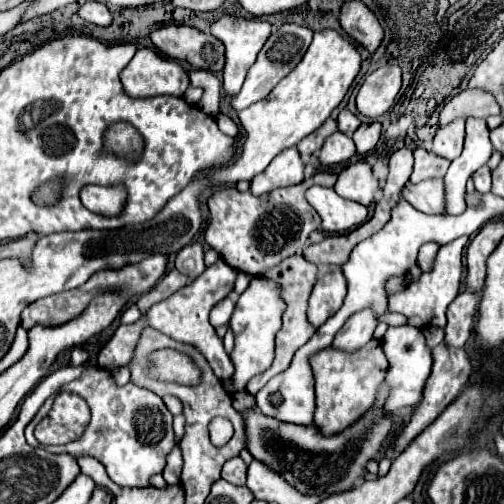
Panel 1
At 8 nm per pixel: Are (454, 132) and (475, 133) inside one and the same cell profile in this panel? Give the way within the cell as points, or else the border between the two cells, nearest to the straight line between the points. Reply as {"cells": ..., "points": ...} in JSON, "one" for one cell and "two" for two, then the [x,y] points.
{"cells":"two","points":[[452,162],[454,159],[457,159],[461,155],[461,152],[463,151],[463,142],[465,139],[465,124],[467,118]]}

